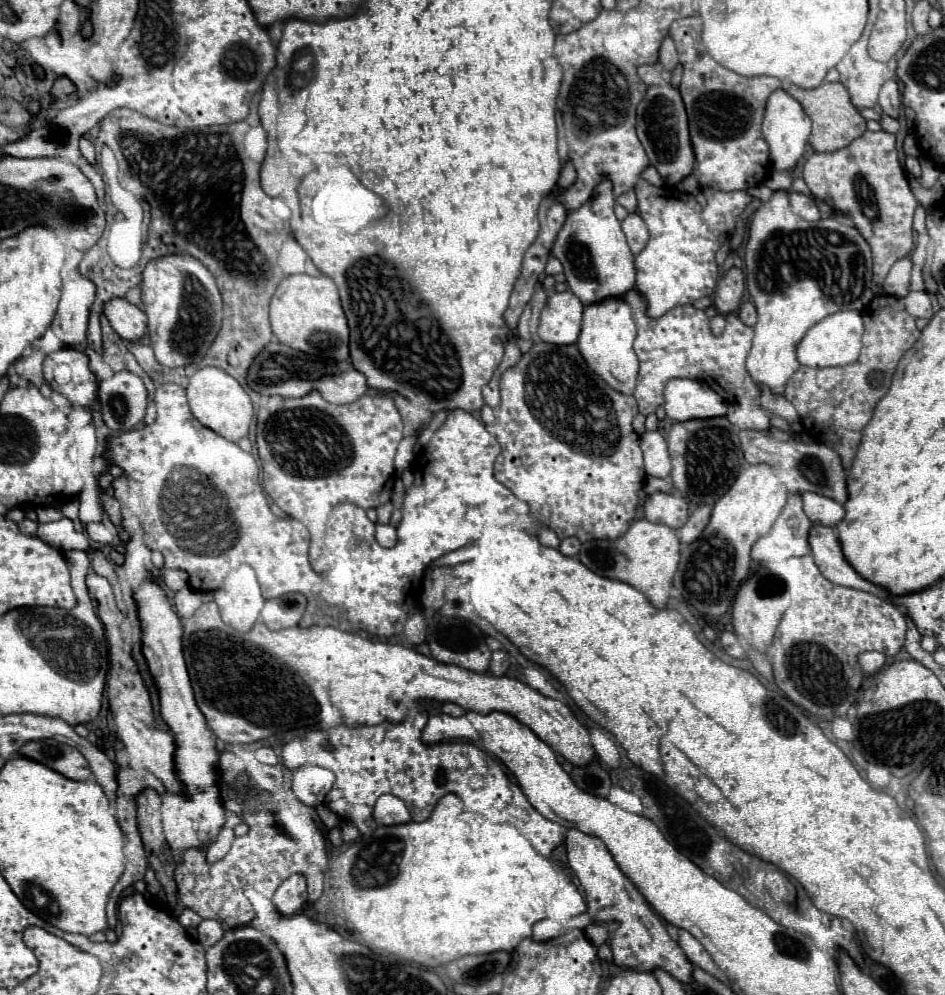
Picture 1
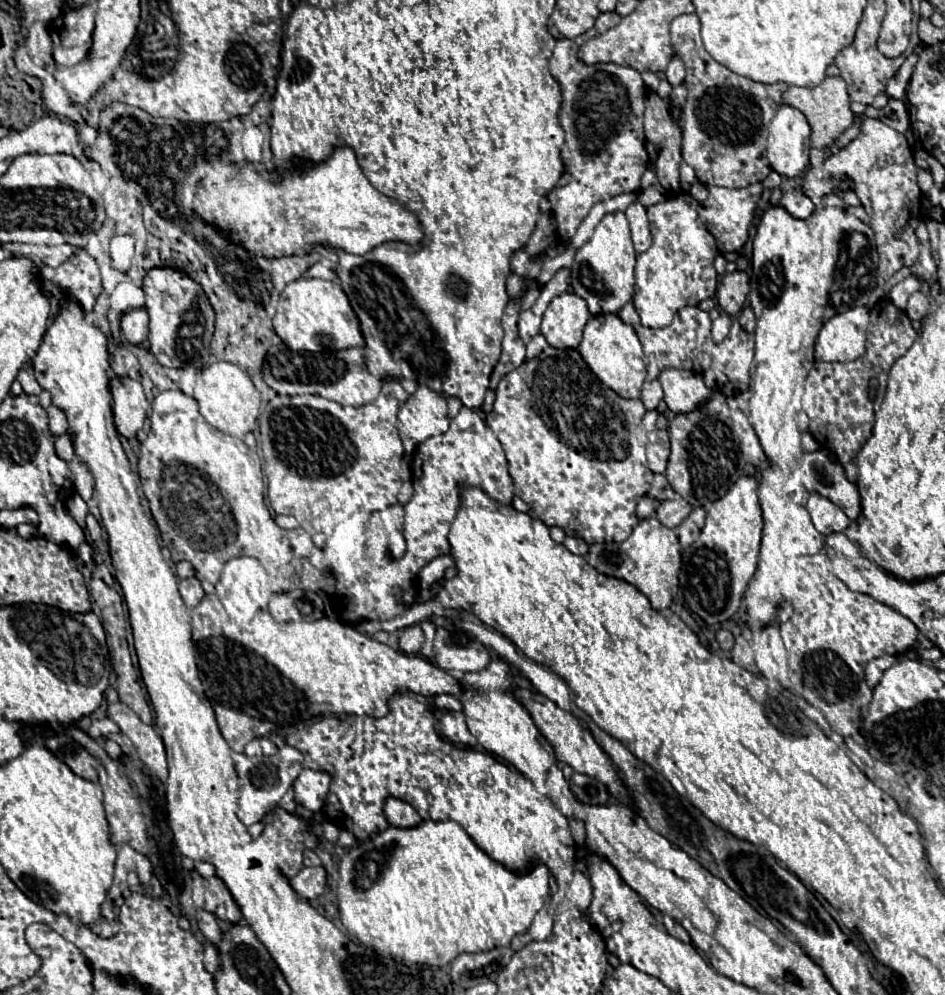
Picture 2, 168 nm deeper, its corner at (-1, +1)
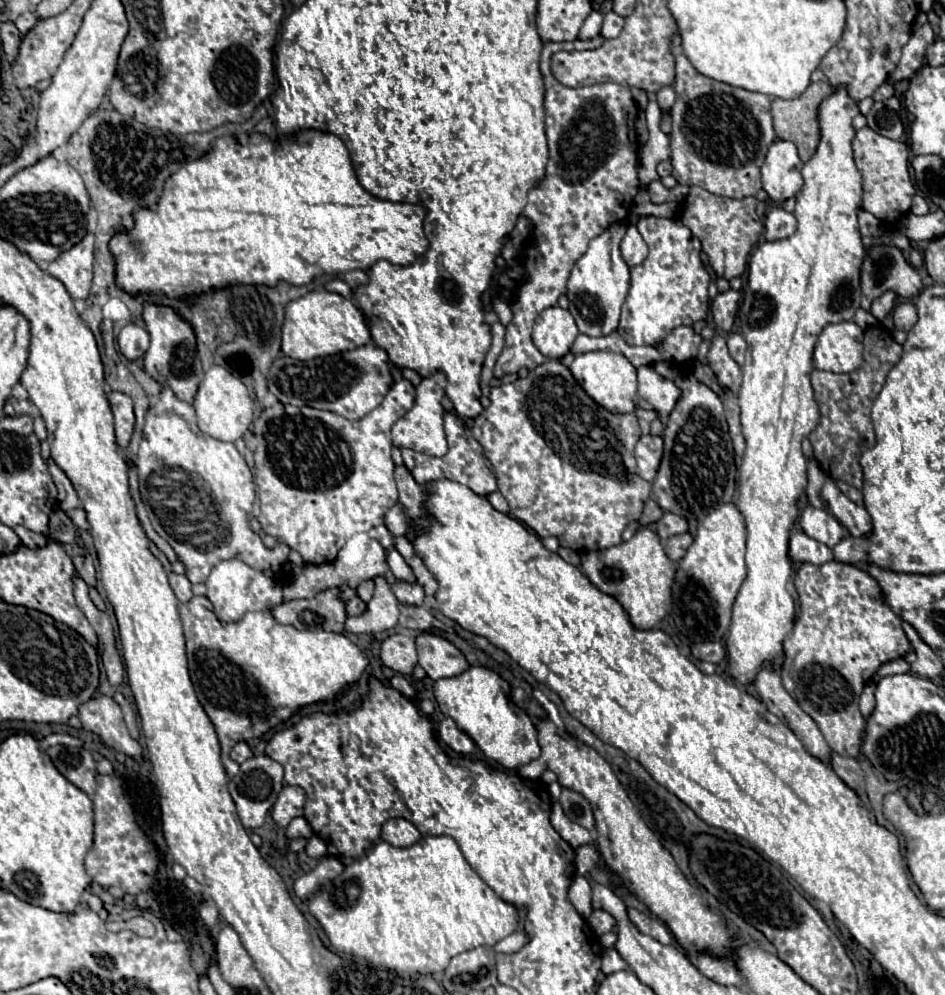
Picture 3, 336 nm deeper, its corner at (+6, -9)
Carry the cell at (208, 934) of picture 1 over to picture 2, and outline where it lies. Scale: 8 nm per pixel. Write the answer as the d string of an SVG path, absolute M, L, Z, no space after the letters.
M206 946L204 948L204 968L208 970L208 972L216 972L218 970L218 952L216 952L216 948L214 946Z

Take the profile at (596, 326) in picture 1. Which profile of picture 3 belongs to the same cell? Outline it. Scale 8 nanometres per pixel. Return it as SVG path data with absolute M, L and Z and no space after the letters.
M585 352L577 354L571 362L569 370L575 374L577 382L587 390L595 402L605 406L611 412L633 412L635 410L635 396L637 396L637 368L617 352Z

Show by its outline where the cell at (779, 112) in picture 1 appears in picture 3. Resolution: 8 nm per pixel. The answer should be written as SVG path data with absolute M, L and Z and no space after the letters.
M775 140L769 146L765 164L761 166L763 190L775 202L785 202L795 196L803 186L803 162L797 154L797 146L789 140Z

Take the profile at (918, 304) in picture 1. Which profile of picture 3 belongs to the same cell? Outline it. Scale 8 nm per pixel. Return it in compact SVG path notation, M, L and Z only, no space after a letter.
M901 302L893 310L893 318L895 318L895 328L909 332L917 322L917 310L911 302Z

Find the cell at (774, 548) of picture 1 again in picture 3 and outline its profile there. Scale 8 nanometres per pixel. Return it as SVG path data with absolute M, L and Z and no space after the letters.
M795 528L795 530L791 530L791 536L789 536L789 558L795 564L807 562L807 564L819 566L823 562L833 560L833 552L825 544L809 538L805 532Z

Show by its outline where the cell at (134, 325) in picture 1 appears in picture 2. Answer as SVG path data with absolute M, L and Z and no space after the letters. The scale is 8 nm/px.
M132 310L132 312L124 314L122 332L130 344L134 344L134 346L142 344L148 338L148 314L144 310Z

